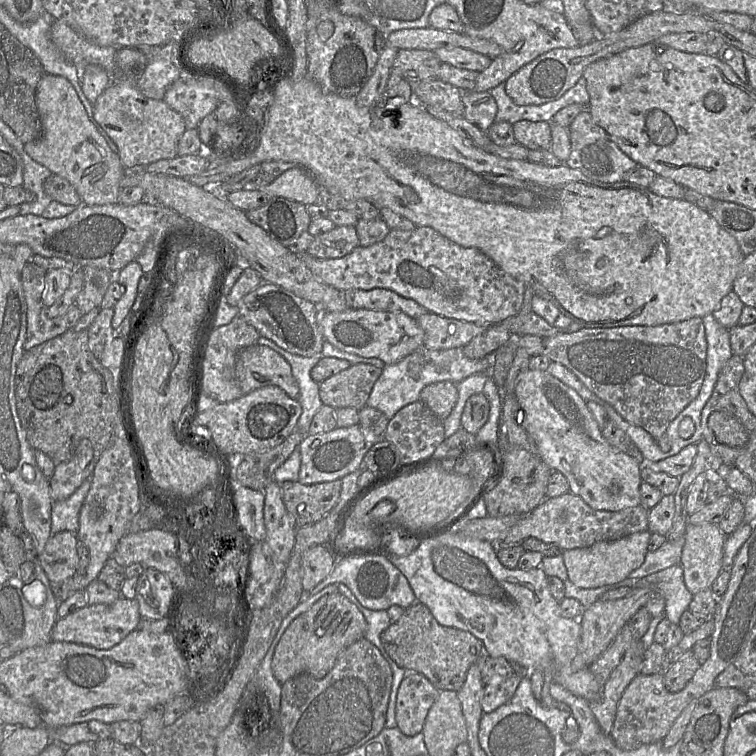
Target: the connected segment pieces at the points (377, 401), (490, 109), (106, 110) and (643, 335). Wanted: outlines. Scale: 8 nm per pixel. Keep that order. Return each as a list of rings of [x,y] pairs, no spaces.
[[[422,348],[394,364],[384,367],[373,386],[366,406],[381,411],[390,420],[401,408],[419,401],[420,393],[427,385],[441,381],[458,384],[470,375],[491,370],[494,363],[494,352],[482,359],[470,359],[464,355],[462,348],[444,350]]]
[[[462,91],[464,105],[463,118],[476,125],[482,131],[488,131],[495,122],[497,103],[489,91]]]
[[[118,48],[116,68],[119,76],[93,104],[93,116],[117,146],[124,168],[147,166],[177,155],[178,142],[186,127],[182,116],[163,100],[144,96],[136,86],[136,77],[147,63],[144,52],[137,48]]]
[[[532,311],[518,313],[498,325],[506,328],[512,337],[536,335],[543,338],[542,355],[551,362],[564,365],[598,398],[610,404],[622,418],[648,431],[664,452],[671,448],[671,441],[666,434],[670,422],[698,396],[706,374],[707,341],[700,317],[657,326],[582,328],[573,333],[565,333],[565,330],[550,325]]]

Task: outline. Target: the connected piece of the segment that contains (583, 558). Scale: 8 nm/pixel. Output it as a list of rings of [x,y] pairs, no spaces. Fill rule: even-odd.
[[[645,530],[618,540],[597,542],[587,548],[563,551],[569,580],[580,588],[598,588],[627,578],[643,564],[651,534],[649,530]]]

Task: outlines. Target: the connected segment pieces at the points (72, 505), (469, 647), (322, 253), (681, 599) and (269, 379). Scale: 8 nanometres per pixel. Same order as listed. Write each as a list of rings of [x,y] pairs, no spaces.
[[[92,475],[70,497],[52,503],[51,536],[62,531],[69,531],[76,535],[79,529],[80,510],[91,483]]]
[[[415,602],[381,634],[381,641],[392,659],[407,671],[424,675],[439,691],[458,691],[468,669],[484,655],[483,642],[470,632],[439,624],[430,610]]]
[[[336,226],[314,236],[307,253],[318,259],[342,258],[360,245],[354,226]]]
[[[681,564],[650,574],[636,580],[636,587],[653,588],[657,595],[665,600],[665,617],[674,624],[679,624],[681,615],[689,609],[693,598],[684,582]]]
[[[260,344],[239,352],[234,378],[243,395],[266,386],[278,386],[290,398],[298,400],[299,397],[299,384],[290,364],[277,352]]]

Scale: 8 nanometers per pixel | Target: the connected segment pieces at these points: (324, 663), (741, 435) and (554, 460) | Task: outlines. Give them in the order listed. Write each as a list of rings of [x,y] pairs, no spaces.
[[[340,592],[322,597],[307,612],[297,617],[281,637],[272,660],[275,678],[281,684],[301,674],[324,678],[342,653],[364,638],[367,625],[363,613]]]
[[[713,412],[709,417],[708,425],[722,444],[740,447],[745,446],[749,441],[749,433],[742,423],[727,412]]]
[[[528,369],[518,376],[515,395],[524,411],[524,429],[533,441],[534,453],[552,471],[558,471],[566,477],[572,494],[579,496],[594,510],[620,511],[641,504],[642,465],[605,440],[587,402],[574,389],[547,371]]]

